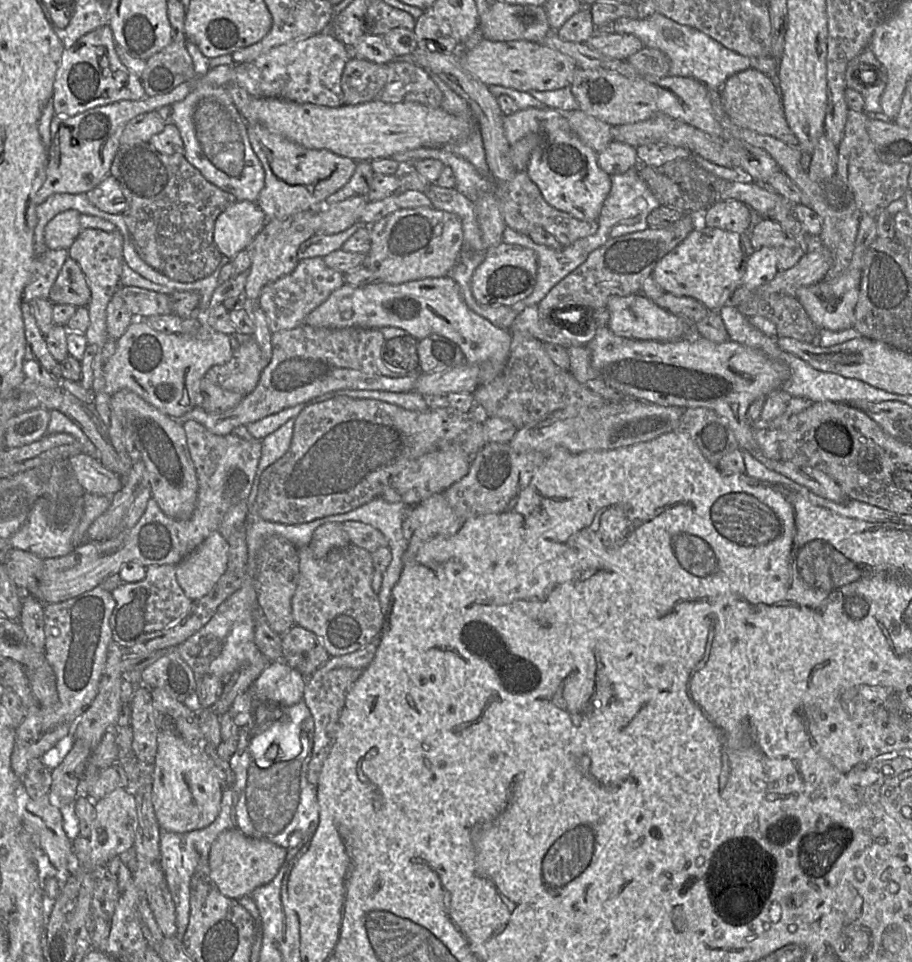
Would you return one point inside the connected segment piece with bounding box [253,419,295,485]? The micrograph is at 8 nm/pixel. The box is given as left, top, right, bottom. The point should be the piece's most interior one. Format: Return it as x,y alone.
274,446

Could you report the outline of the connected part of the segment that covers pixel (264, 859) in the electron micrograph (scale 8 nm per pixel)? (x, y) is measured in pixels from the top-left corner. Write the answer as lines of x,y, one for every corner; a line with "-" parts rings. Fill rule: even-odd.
237,829
223,831
211,846
208,863
210,877
219,891
229,898
250,896
253,890
269,883
286,862
287,851
270,841
246,836

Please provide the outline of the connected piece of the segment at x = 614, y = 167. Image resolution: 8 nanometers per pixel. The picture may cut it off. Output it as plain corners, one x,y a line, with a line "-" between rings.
613,140
597,153
597,162
610,176
623,174
638,165
636,147

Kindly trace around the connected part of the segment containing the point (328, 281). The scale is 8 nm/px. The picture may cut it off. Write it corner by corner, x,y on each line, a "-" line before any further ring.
322,257
301,259
290,274
267,284
256,303
264,312
272,333
294,329
303,325
307,315
344,284
344,274
329,268

